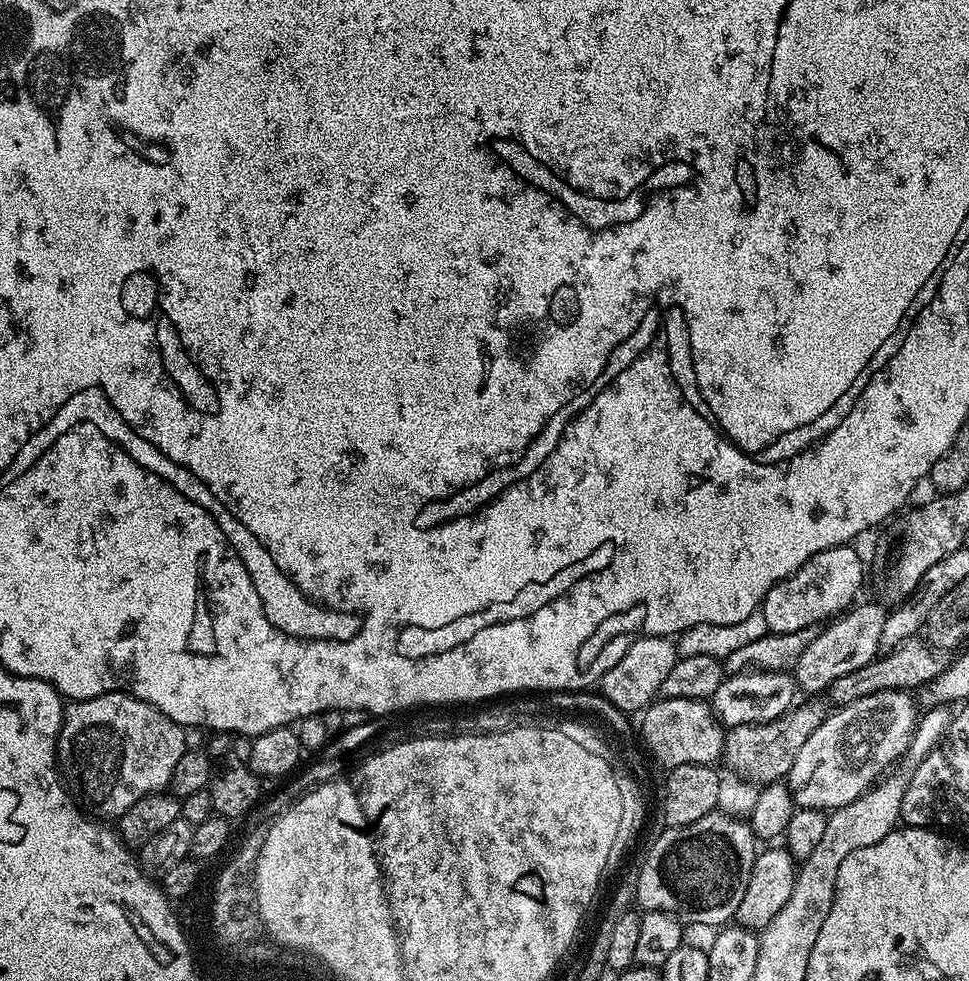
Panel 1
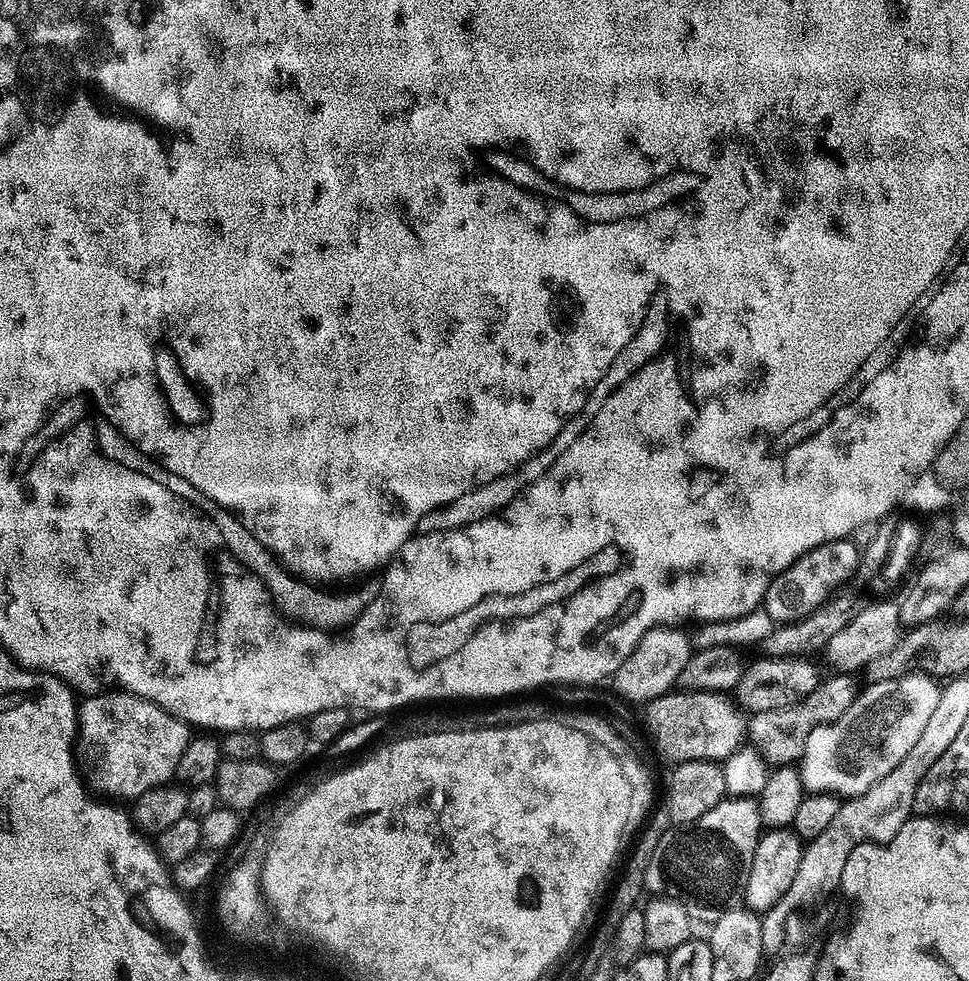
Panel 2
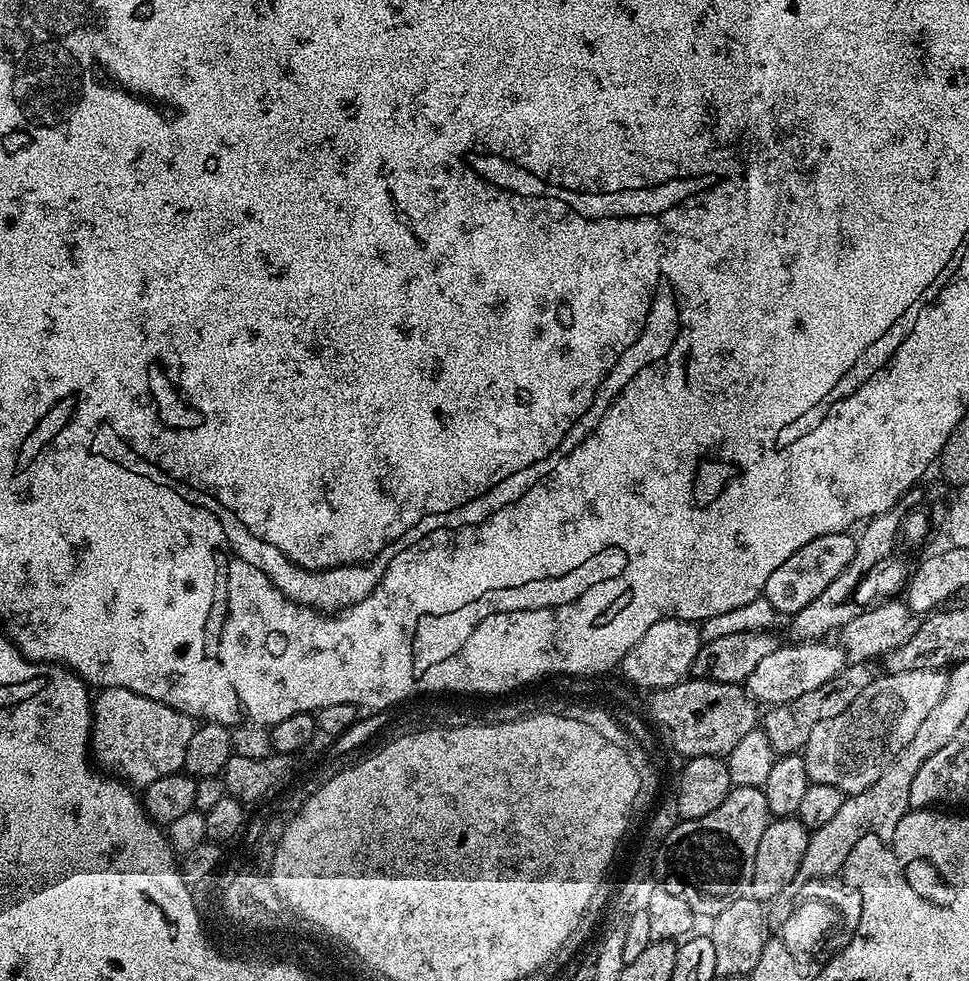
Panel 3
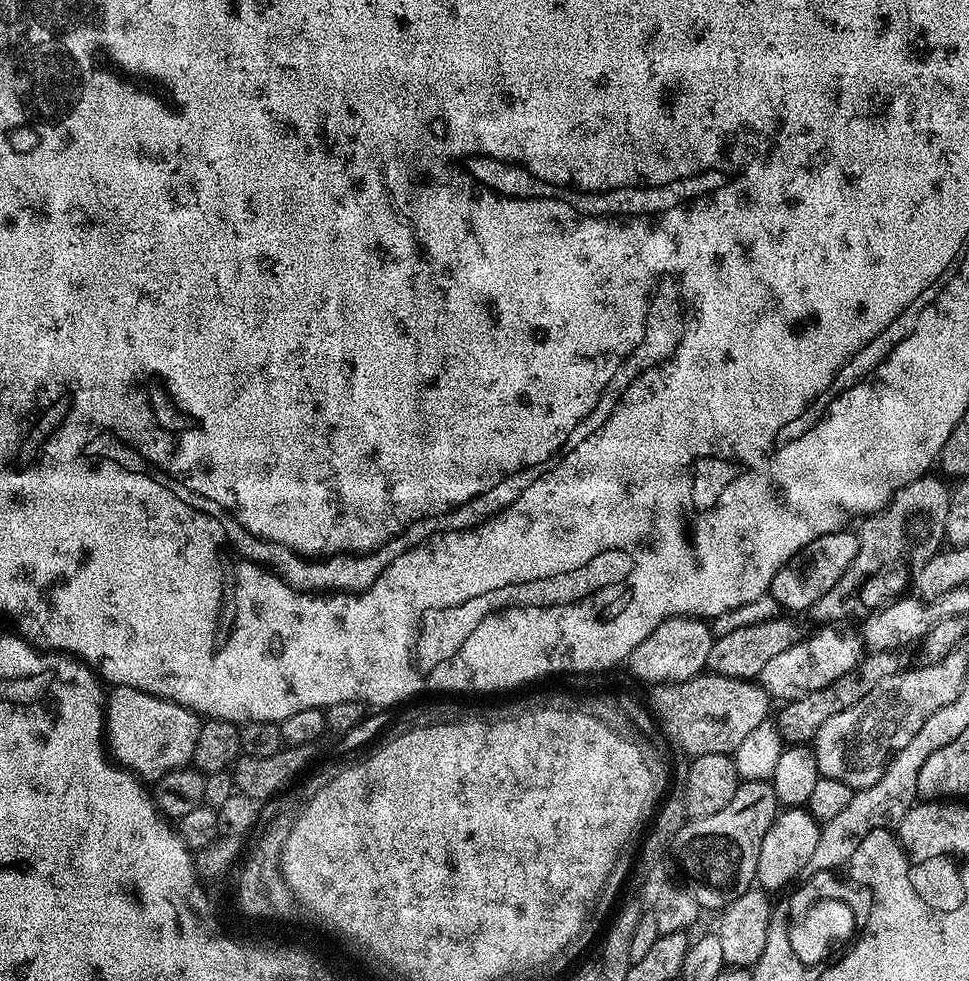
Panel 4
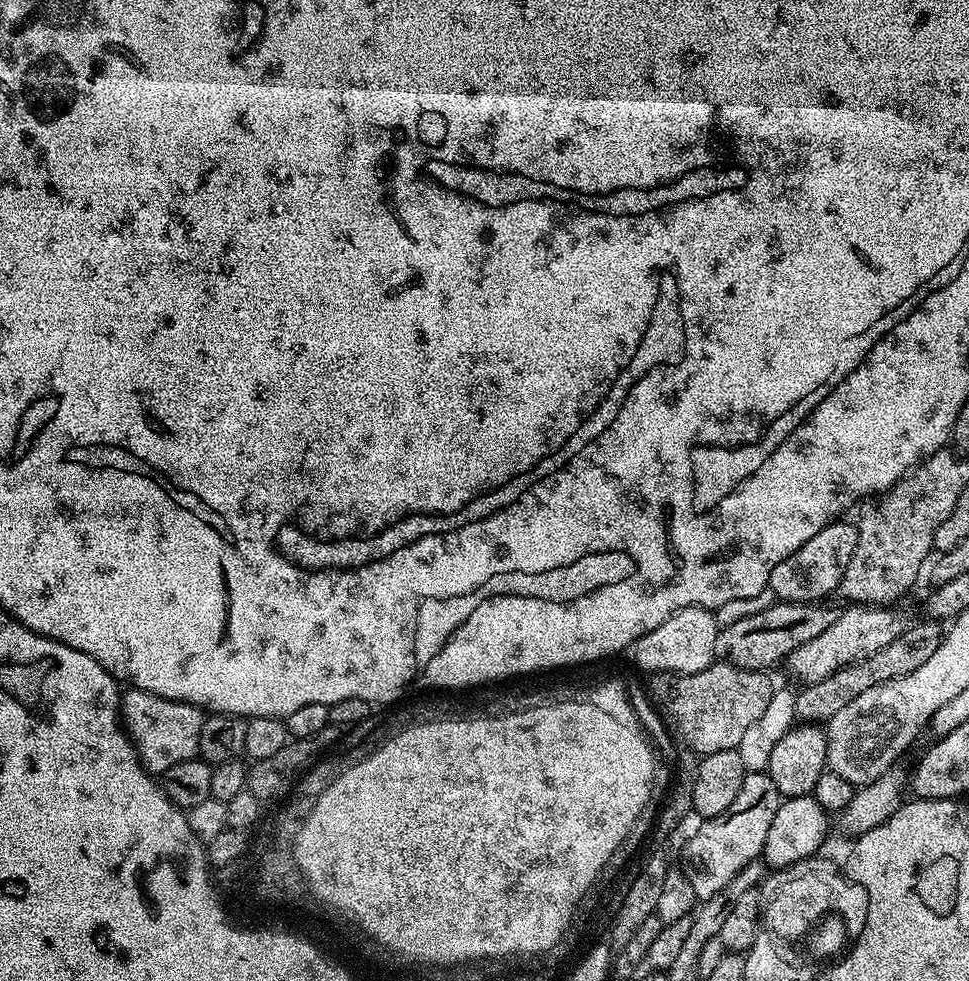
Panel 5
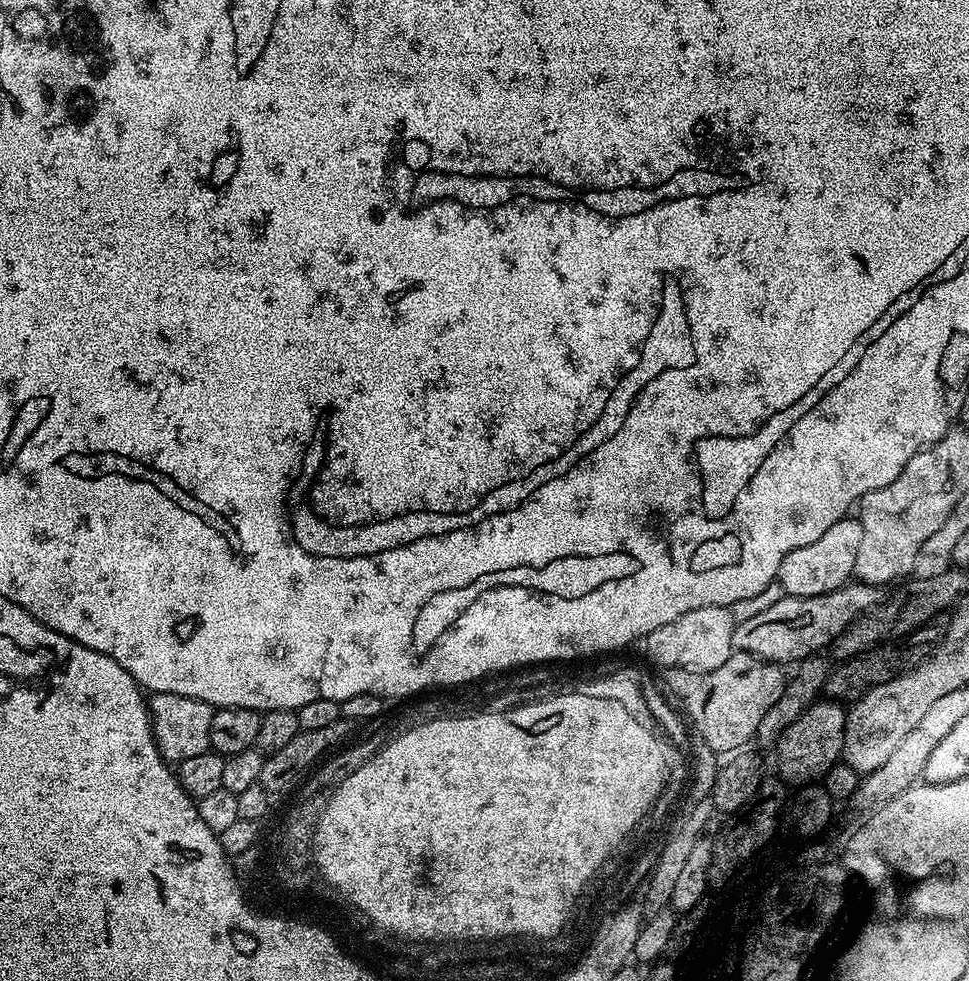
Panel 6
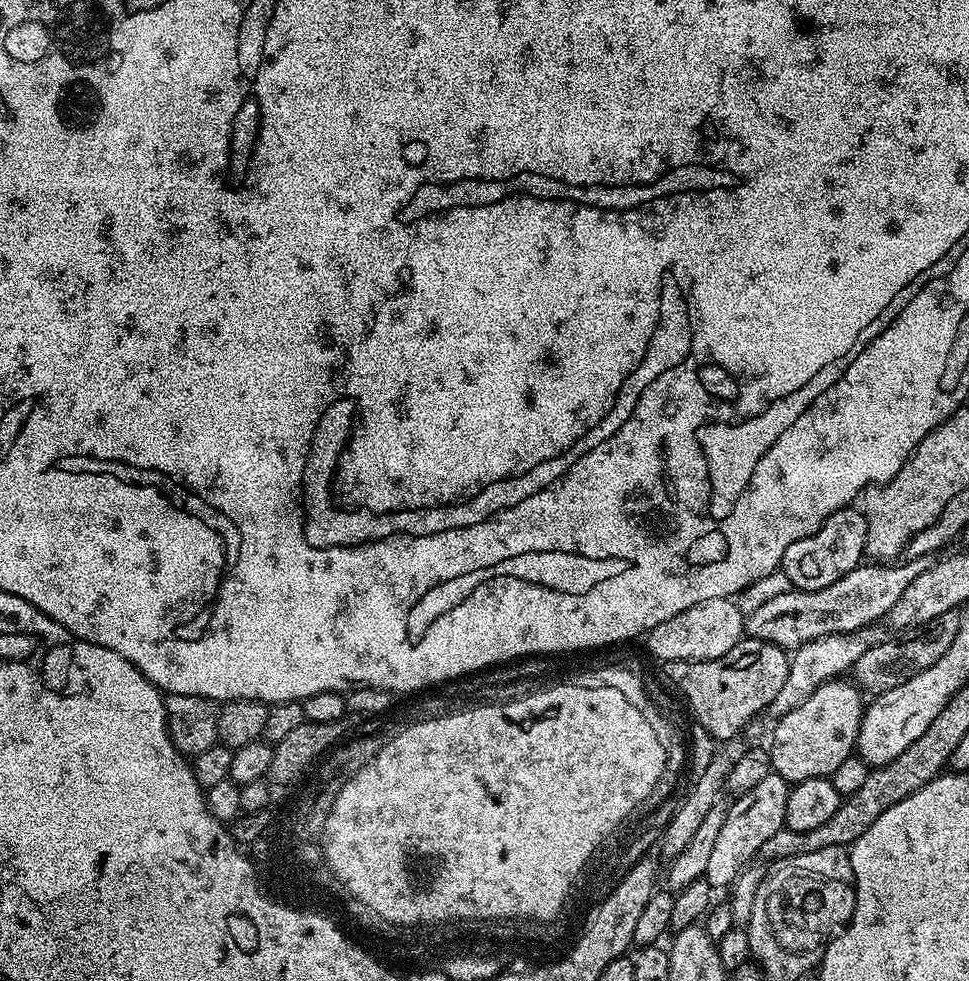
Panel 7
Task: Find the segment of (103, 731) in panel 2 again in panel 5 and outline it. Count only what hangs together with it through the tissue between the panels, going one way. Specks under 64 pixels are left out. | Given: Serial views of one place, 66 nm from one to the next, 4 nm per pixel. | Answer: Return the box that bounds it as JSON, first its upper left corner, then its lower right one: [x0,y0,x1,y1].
[120,686,206,774]

